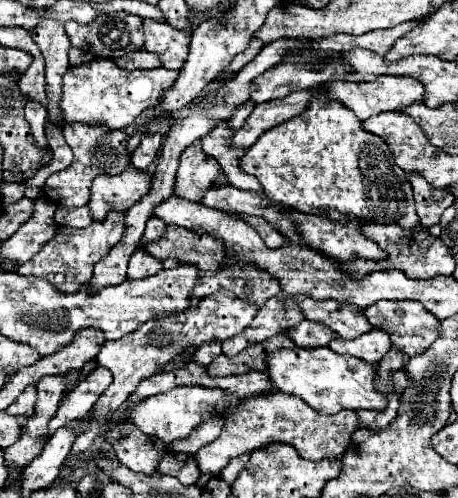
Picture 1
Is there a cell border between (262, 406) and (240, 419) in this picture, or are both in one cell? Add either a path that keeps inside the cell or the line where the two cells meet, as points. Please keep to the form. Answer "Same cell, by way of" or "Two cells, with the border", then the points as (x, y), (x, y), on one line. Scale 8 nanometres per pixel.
Same cell, by way of (240, 409)

